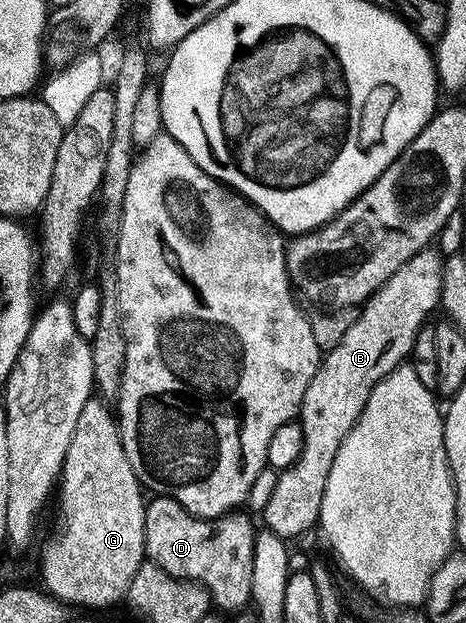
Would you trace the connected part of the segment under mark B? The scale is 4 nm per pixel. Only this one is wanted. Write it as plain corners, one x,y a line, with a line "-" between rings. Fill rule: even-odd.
433,248
420,250
418,254
411,256
411,260
407,260
407,264
403,264
403,268
399,268
399,272
395,272
395,276
391,276
391,280
380,286
360,307
347,332
343,332
343,340
339,340
335,348
324,351
321,363
317,365
315,376
311,384
307,384
307,392
301,401
301,454
286,470
278,473
275,492
271,492
271,500
267,500
267,508
263,512
264,529
277,534
281,539
291,540
318,525
327,476
331,476
331,464
335,464
335,456
339,456
343,440
347,440
351,428
355,428
375,384
379,384
379,380
386,378
412,355
415,340
427,325
428,318
425,317
441,305
442,261
442,255

